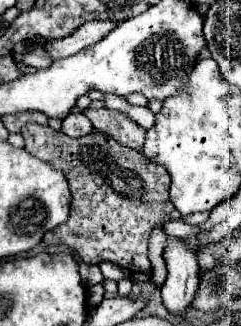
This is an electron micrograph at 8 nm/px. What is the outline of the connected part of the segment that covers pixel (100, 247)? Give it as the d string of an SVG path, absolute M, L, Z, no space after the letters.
M26 124L20 134L32 156L64 172L72 192L70 218L56 230L50 230L42 242L46 246L66 244L74 248L86 264L112 262L132 274L152 270L148 258L150 232L174 216L174 206L168 198L170 176L166 168L98 130L82 138L70 138L50 126Z

